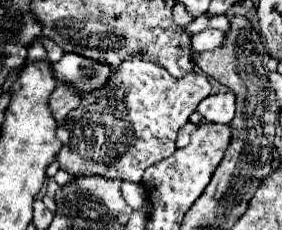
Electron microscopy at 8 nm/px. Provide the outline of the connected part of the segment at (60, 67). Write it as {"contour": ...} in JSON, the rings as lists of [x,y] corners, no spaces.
{"contour":[[[65,53],[61,61],[53,63],[53,71],[59,83],[69,81],[69,85],[81,85],[87,93],[105,85],[105,77],[109,77],[109,65],[87,61],[87,57]]]}

